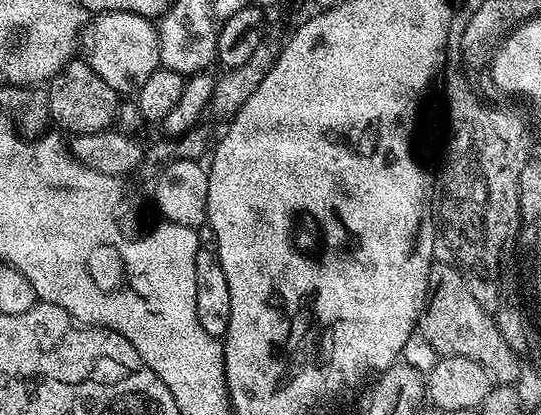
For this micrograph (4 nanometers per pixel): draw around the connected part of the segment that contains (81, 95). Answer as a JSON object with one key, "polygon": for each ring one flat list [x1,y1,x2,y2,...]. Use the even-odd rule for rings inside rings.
{"polygon":[[72,59,48,82,49,120,53,124,55,121,59,130,67,129,70,135,107,132,115,124,119,104,120,94,108,87,84,59]]}

